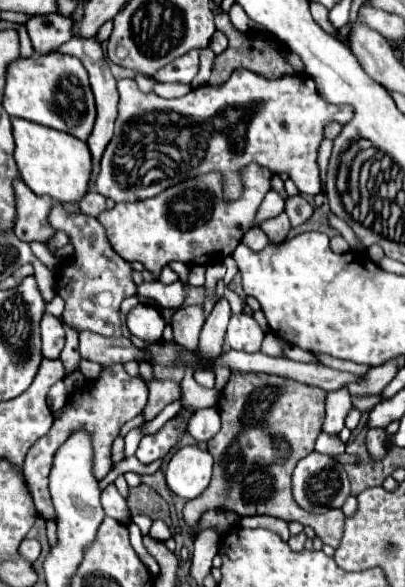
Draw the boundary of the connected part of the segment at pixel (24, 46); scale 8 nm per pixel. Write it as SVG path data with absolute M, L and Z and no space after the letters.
M20 27L20 57L32 57L34 55L34 47L32 47L32 41L26 33L26 27Z

